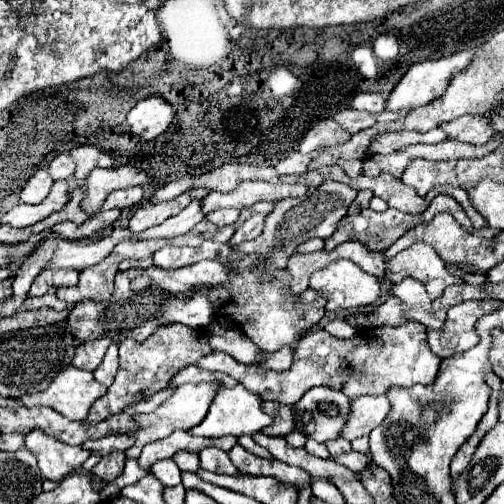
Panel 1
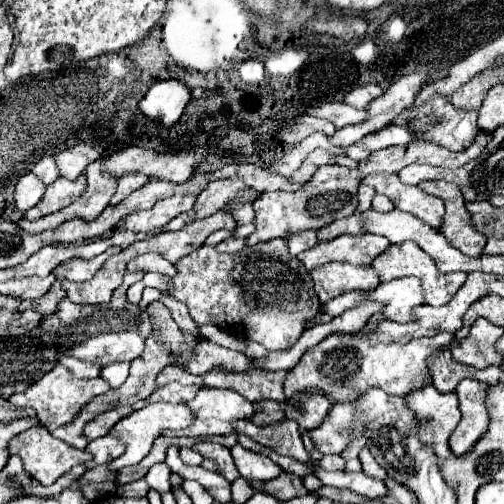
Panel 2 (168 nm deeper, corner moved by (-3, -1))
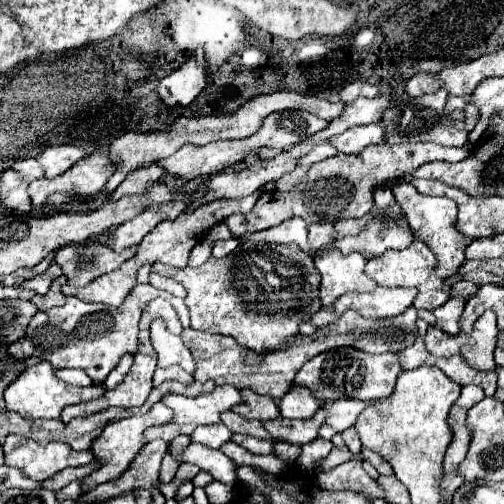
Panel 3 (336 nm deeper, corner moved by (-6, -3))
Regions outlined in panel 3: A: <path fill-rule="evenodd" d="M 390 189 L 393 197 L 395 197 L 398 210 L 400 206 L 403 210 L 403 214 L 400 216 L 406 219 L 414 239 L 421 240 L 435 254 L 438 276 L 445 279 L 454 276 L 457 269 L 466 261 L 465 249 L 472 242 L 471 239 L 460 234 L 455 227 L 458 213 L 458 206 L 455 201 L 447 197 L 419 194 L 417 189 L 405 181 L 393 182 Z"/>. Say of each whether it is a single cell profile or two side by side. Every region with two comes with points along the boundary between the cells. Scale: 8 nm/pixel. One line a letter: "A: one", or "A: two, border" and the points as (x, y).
A: one

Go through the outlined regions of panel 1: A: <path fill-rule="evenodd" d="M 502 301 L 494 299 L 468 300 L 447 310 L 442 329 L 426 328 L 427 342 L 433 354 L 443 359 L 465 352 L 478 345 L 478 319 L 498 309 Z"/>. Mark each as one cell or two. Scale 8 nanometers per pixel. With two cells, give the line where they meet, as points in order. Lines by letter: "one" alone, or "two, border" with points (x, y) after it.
A: one

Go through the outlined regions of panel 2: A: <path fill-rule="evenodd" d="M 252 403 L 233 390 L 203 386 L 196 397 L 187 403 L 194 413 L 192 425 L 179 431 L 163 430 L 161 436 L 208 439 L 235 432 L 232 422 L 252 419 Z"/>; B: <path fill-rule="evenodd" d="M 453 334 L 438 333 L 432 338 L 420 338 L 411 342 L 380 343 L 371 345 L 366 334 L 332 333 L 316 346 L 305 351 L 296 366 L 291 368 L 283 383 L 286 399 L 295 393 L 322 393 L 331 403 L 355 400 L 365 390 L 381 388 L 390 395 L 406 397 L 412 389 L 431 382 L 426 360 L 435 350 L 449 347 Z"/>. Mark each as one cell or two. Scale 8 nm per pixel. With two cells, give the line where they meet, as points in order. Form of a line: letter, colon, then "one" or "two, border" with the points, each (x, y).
A: one
B: one

